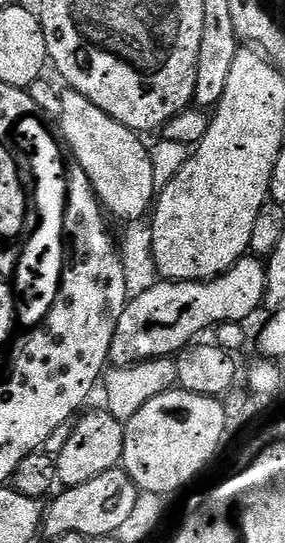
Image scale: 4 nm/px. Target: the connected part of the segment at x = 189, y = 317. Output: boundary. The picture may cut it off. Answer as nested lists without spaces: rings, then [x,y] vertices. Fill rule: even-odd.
[[[259,258],[239,259],[225,275],[202,283],[156,281],[140,296],[129,298],[114,341],[108,354],[112,367],[130,367],[146,359],[172,357],[189,346],[204,330],[215,329],[221,323],[243,324],[256,310],[261,310],[266,293],[267,266]]]

